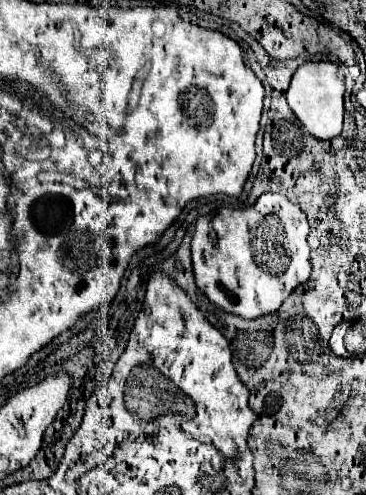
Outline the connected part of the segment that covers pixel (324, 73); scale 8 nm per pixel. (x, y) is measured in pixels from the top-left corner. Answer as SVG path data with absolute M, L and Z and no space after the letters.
M305 62L295 70L291 78L291 84L287 88L287 102L311 136L319 140L329 140L341 134L343 128L343 112L345 112L343 92L345 92L345 76L337 64Z

